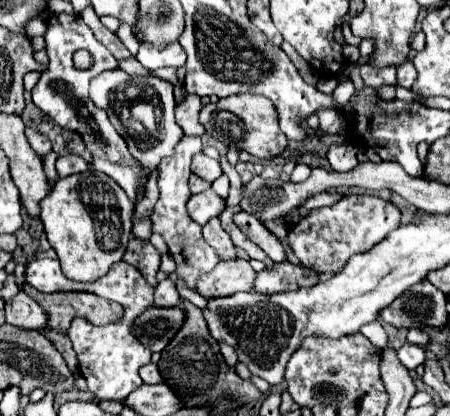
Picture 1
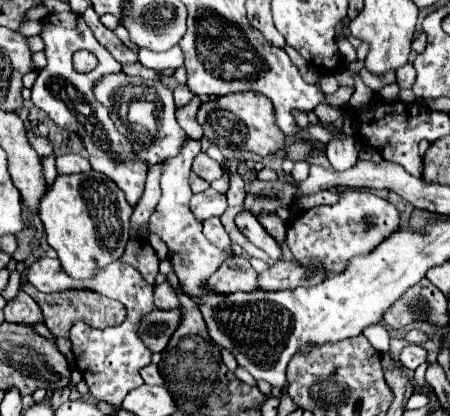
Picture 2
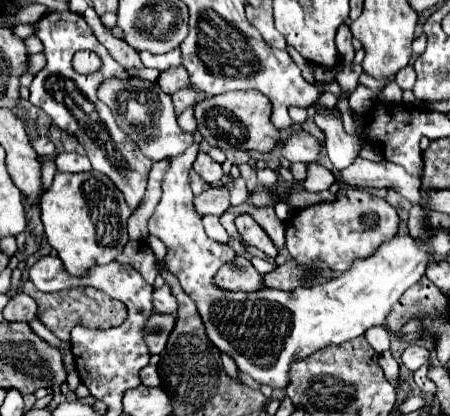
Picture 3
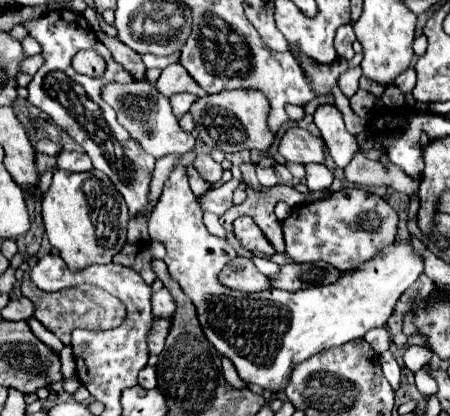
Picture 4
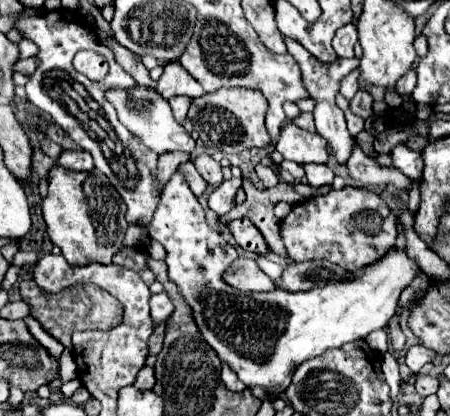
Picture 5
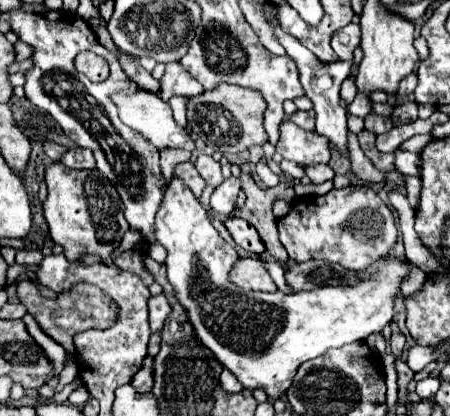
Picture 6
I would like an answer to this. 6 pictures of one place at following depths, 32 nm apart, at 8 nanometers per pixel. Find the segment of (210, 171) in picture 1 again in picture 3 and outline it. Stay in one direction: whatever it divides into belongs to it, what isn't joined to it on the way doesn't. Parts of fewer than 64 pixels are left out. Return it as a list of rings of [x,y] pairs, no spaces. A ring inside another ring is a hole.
[[[200,152],[198,154],[198,158],[194,160],[194,166],[192,166],[208,184],[212,184],[212,182],[216,182],[216,180],[220,180],[222,176],[224,176],[224,172],[222,172],[222,166],[218,164],[218,162],[214,162],[208,154],[204,154],[204,152]]]

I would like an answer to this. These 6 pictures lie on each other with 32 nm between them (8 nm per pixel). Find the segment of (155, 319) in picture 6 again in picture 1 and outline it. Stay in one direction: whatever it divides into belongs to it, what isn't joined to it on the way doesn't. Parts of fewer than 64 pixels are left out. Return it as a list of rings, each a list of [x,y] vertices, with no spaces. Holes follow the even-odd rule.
[[[166,278],[156,286],[156,294],[154,294],[154,304],[156,306],[176,306],[180,304],[180,294],[176,290],[176,284]]]

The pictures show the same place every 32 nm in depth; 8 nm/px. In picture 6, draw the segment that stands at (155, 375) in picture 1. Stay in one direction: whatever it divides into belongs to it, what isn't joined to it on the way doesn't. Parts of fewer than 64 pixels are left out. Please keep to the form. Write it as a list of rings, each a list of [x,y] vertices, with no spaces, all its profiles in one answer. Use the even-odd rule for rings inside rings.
[[[140,368],[138,374],[136,374],[134,380],[132,380],[132,386],[134,386],[138,392],[150,392],[150,390],[152,390],[152,384],[154,384],[152,368]]]

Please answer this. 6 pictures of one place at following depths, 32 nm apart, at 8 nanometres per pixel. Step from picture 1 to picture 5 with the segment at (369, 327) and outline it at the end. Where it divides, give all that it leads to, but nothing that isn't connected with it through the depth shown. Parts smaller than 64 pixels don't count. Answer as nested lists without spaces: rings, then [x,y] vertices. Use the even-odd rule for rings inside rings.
[[[386,330],[370,332],[368,338],[366,338],[366,342],[368,342],[368,346],[370,346],[372,350],[376,350],[376,352],[380,352],[380,354],[388,350],[388,334],[386,334]]]

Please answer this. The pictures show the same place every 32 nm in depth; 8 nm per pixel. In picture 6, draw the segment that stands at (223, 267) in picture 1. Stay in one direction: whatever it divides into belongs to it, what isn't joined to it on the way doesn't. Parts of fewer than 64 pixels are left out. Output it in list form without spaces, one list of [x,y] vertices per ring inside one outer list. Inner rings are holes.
[[[238,258],[238,262],[230,272],[230,280],[244,290],[260,290],[260,292],[278,290],[258,258]]]

